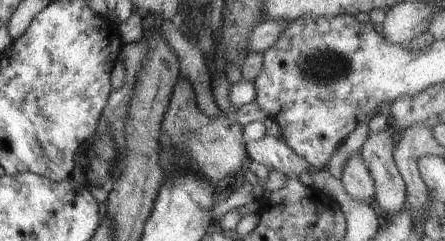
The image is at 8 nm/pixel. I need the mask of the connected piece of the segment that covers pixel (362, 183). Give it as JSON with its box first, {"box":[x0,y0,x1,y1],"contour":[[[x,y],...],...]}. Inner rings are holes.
{"box":[341,155,375,202],"contour":[[[362,155],[345,160],[341,181],[346,192],[356,200],[370,202],[375,194],[375,182]]]}

